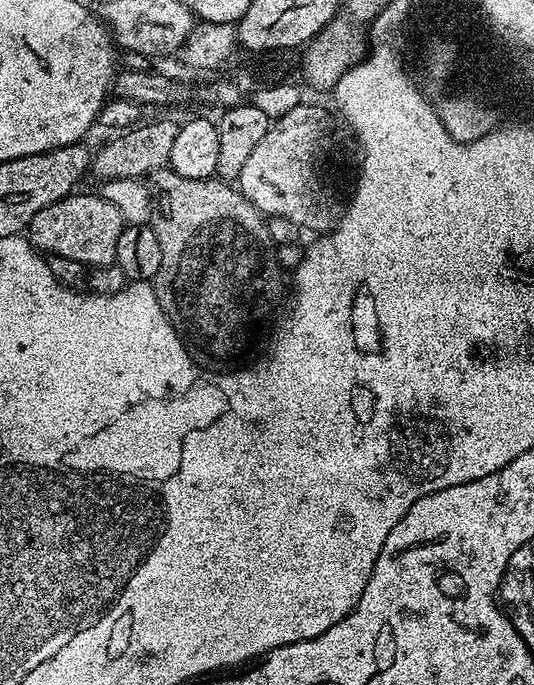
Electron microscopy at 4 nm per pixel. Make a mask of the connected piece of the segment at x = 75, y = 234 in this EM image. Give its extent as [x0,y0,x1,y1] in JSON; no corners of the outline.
[26,194,126,269]

